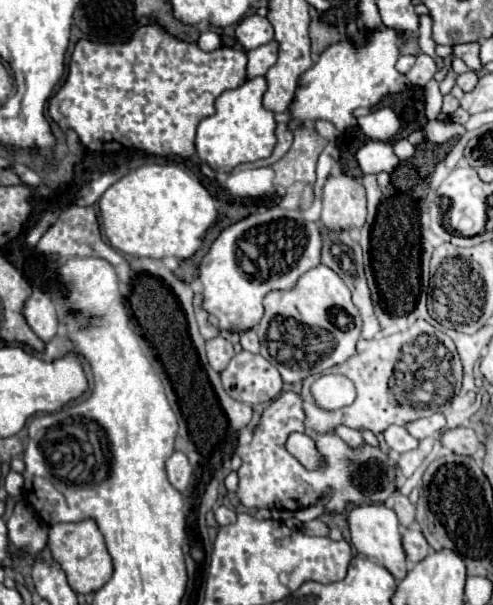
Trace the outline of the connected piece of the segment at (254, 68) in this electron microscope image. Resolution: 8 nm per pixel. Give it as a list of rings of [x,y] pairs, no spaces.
[[[271,40],[265,46],[249,50],[247,52],[247,58],[249,58],[249,62],[247,62],[247,78],[265,76],[267,70],[277,60],[277,48],[279,48],[279,44],[275,44],[275,40]]]

